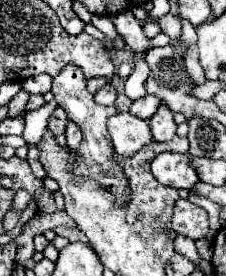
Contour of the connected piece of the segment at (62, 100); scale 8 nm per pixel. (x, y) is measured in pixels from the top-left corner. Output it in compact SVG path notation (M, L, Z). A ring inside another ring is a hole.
M68 64L66 68L62 68L62 72L58 72L58 76L54 76L54 82L52 82L52 94L54 94L54 100L58 106L62 106L70 120L76 122L80 128L82 128L82 144L80 148L72 150L72 154L76 156L76 164L74 166L74 172L80 172L80 174L86 174L86 176L92 176L96 180L102 182L104 188L108 188L118 204L122 202L128 202L128 196L130 196L130 190L128 190L128 184L126 184L126 178L120 170L120 166L112 160L112 144L110 144L110 134L108 134L108 118L112 114L116 114L116 106L100 106L94 102L92 94L88 92L86 88L86 78L82 76L82 70L80 68L74 68L74 64ZM102 172L108 172L110 178L102 178Z

